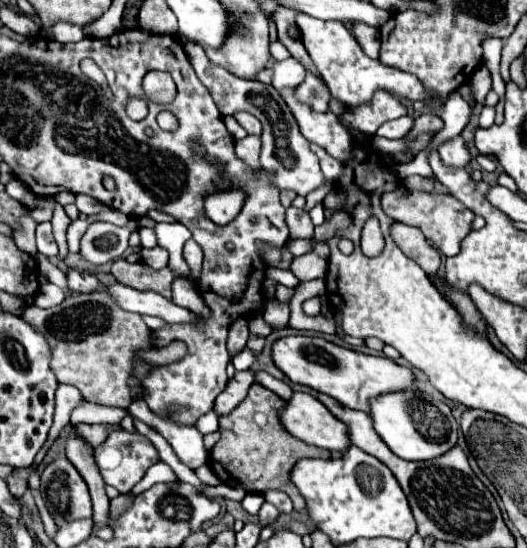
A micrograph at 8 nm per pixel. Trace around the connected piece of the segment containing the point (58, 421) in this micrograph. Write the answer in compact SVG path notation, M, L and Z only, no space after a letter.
M60 385L56 391L56 413L54 413L54 423L48 431L48 439L44 443L44 447L36 455L33 461L33 472L29 478L29 488L33 490L40 489L40 477L37 475L37 468L43 461L48 449L52 447L52 443L60 437L60 433L70 425L70 415L75 407L80 403L84 403L84 399L80 397L80 391L72 385Z

